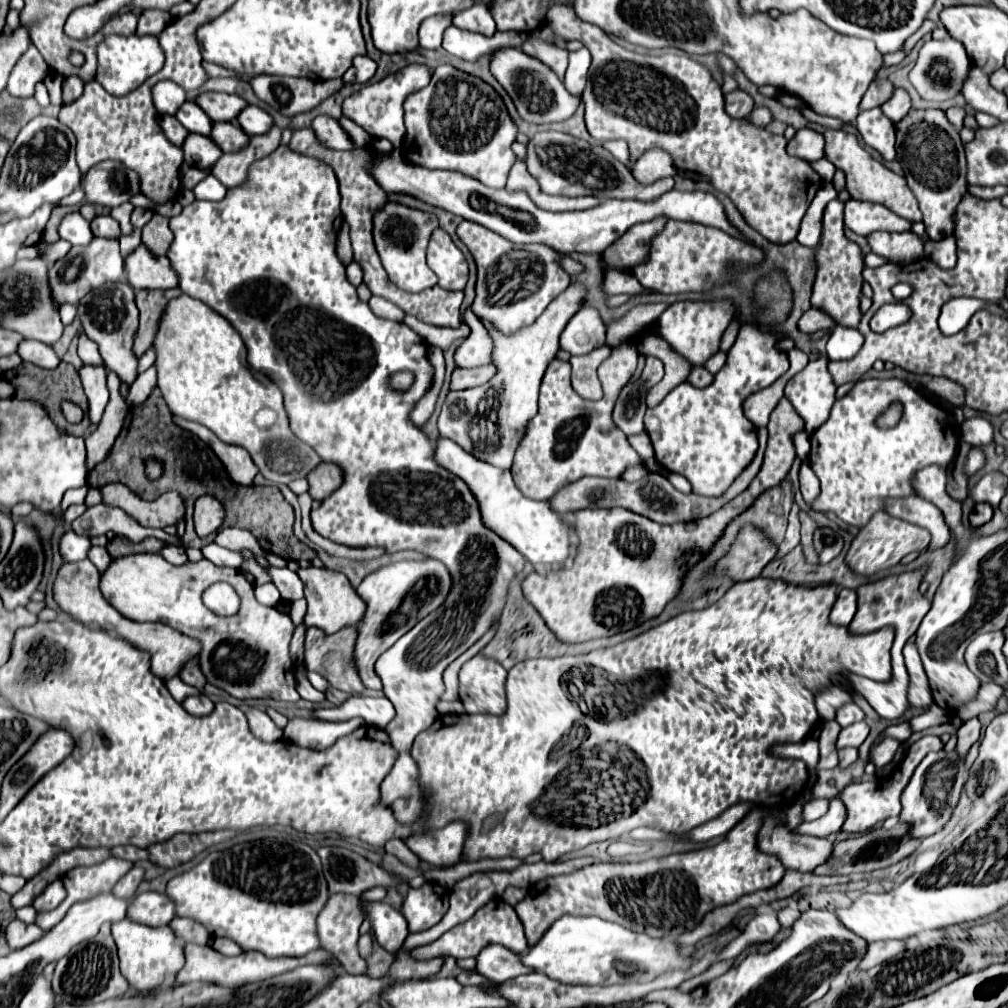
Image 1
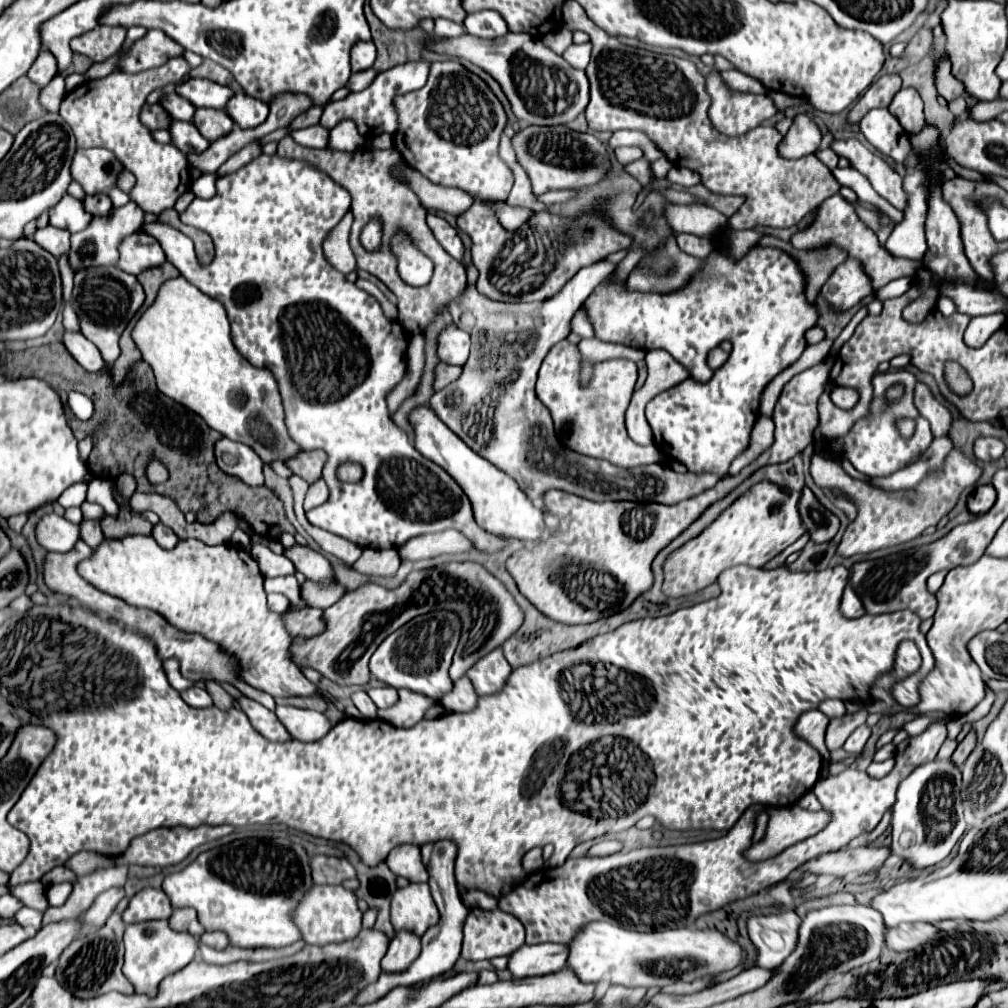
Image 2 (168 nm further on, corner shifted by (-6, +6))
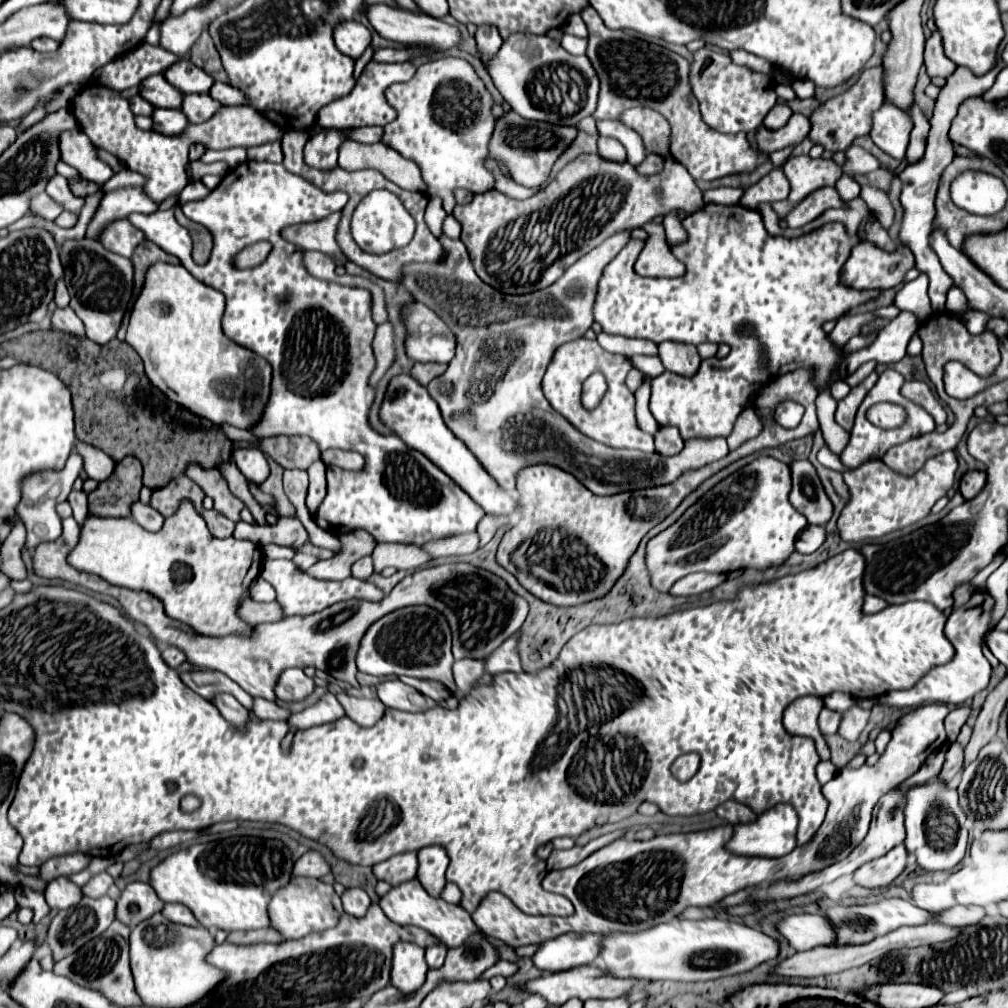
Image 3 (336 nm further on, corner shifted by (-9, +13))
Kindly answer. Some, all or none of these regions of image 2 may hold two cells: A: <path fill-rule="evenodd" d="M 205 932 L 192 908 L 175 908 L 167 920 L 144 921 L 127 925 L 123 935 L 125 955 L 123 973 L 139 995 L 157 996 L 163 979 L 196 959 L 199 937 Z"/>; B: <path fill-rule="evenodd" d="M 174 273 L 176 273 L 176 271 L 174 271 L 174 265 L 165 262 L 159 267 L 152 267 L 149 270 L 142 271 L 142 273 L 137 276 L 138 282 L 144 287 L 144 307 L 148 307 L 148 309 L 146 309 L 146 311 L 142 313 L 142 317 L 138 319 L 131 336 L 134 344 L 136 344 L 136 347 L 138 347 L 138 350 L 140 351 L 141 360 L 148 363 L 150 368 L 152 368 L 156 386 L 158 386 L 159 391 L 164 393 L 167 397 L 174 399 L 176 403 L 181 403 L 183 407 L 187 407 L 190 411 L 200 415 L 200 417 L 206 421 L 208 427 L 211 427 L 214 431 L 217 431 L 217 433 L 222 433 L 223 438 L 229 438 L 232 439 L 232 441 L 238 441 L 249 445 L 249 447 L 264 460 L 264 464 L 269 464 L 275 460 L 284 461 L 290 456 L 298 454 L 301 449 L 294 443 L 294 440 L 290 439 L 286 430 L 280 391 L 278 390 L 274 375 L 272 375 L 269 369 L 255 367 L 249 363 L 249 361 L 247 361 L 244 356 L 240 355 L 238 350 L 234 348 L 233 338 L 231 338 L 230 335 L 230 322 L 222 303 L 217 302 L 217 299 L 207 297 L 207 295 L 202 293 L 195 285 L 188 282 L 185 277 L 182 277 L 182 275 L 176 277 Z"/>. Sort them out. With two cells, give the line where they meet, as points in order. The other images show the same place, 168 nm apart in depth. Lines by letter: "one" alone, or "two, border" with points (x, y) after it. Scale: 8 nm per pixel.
A: two, border (167, 920), (168, 925), (174, 930), (189, 932), (198, 938)
B: two, border (175, 277), (168, 278), (157, 289), (149, 307)

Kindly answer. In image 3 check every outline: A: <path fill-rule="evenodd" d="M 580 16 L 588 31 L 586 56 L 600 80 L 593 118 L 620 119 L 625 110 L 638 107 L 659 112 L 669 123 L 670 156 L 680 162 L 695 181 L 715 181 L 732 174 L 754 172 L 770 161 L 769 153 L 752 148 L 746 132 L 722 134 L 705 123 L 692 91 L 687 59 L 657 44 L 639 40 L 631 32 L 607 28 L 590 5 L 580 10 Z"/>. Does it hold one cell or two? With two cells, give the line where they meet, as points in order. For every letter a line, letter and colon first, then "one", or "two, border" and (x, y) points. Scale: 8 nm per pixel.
A: one

